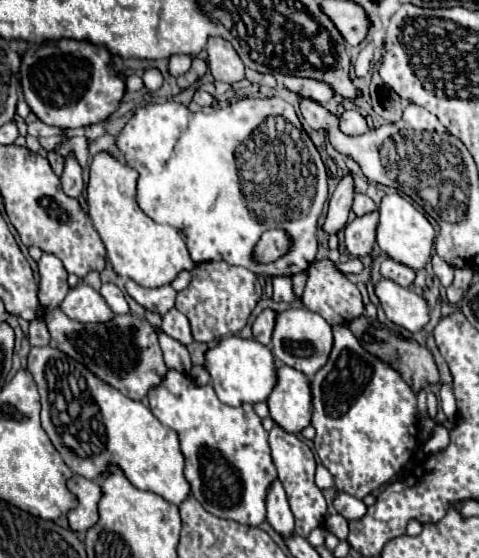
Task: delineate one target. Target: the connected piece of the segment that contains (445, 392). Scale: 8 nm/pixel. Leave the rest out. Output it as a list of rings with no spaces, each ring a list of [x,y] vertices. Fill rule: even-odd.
[[[442,383],[440,387],[440,401],[442,401],[442,409],[444,409],[444,415],[456,423],[456,413],[458,413],[458,407],[456,407],[456,399],[454,399],[454,393],[452,393],[452,387]]]

